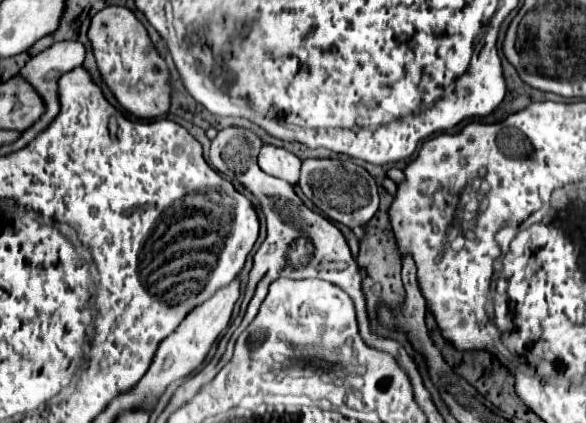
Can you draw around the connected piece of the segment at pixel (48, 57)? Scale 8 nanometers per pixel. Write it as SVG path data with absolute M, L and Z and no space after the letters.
M65 41L65 43L55 43L49 49L41 51L39 55L31 57L19 71L21 77L25 77L33 89L41 95L45 113L43 117L33 125L39 129L45 129L53 117L59 113L57 105L57 79L67 73L69 69L75 69L83 63L85 59L85 47L77 41Z

